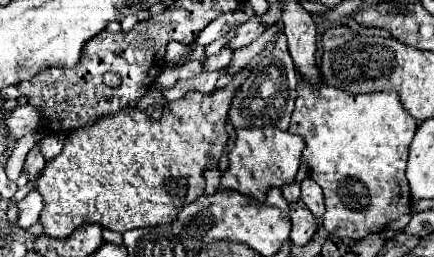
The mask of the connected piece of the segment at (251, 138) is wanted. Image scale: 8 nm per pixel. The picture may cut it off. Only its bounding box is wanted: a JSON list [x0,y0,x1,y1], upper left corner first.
[221,127,305,199]

